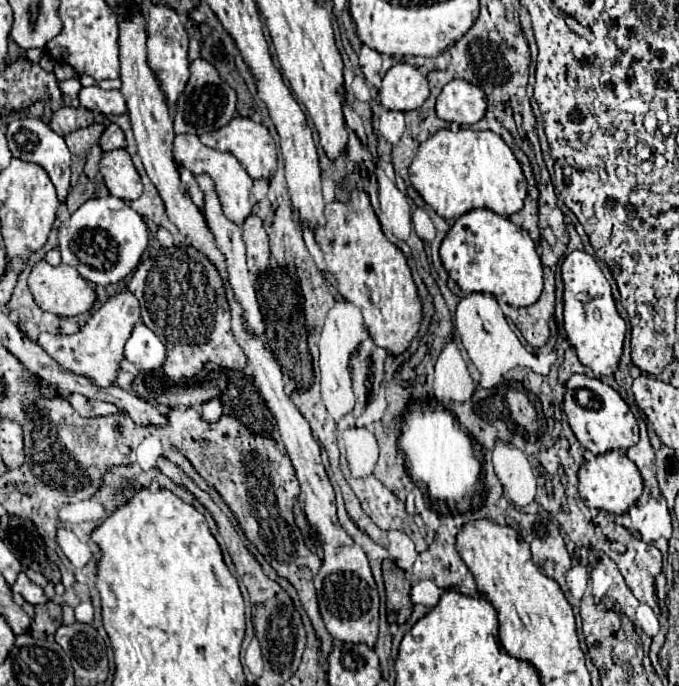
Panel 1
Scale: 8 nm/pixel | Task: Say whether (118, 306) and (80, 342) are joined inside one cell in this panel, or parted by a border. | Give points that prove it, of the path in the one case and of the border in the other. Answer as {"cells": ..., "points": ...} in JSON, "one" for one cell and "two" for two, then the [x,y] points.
{"cells":"one","points":[[88,342]]}

